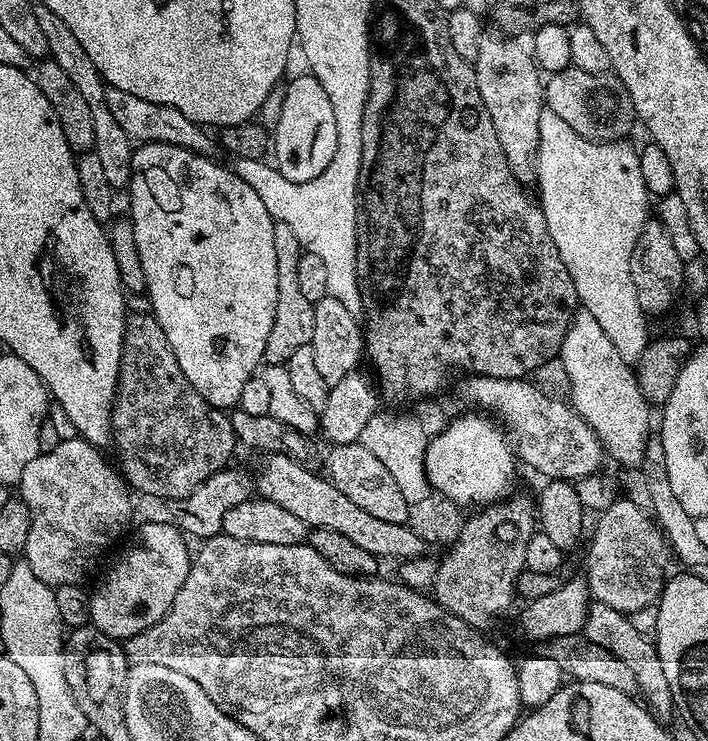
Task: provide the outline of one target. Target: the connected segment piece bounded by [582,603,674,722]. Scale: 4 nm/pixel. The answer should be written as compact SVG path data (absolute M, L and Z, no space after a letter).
M593 603L588 610L588 619L584 624L582 635L590 642L598 642L610 654L618 654L630 671L640 687L639 695L649 712L661 722L673 719L674 705L670 694L670 681L667 680L665 672L662 671L662 658L658 658L658 650L655 643L649 637L638 634L634 630L634 622L631 615L614 610L614 606Z

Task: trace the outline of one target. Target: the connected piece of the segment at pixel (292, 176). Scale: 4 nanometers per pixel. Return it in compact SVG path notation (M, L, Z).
M303 75L287 81L282 118L274 129L274 166L282 178L290 182L310 182L310 178L318 178L318 174L330 166L330 158L334 158L334 150L338 146L338 126L334 122L330 98L326 98L326 90L322 90L322 82L318 82L318 78Z

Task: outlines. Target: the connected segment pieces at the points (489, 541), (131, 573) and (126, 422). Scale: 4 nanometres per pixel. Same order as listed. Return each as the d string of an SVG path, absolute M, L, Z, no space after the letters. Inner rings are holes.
M511 500L481 507L477 511L480 512L477 516L469 515L463 521L458 538L451 545L452 553L444 561L441 559L436 566L436 581L430 589L436 603L477 630L488 630L492 620L498 619L511 606L512 600L517 599L516 583L521 572L525 571L526 545L538 530L538 517L534 511L533 501Z
M152 520L144 524L136 532L136 537L120 552L120 557L108 568L108 573L100 580L100 585L90 592L89 614L91 627L102 630L102 634L111 640L121 642L129 640L134 634L154 626L170 610L174 598L178 598L178 590L182 590L182 582L186 582L186 574L192 568L193 553L188 552L189 541L185 533L175 523L163 524L160 520Z
M136 312L133 316L131 313L124 321L124 345L116 400L112 403L110 444L120 455L119 471L133 493L141 492L144 496L157 496L171 502L186 498L199 484L206 482L206 478L225 467L231 461L228 459L232 451L238 448L238 441L229 413L206 402L202 394L190 386L186 374L182 374L182 366L178 366L178 358L174 358L174 350L170 350L170 342L166 342L166 334L162 334L162 326L155 316L144 312Z

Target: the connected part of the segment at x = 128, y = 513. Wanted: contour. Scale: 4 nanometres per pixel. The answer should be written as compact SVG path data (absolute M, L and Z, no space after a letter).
M82 439L60 440L49 453L42 453L22 470L18 485L19 499L30 510L30 534L26 538L22 556L30 570L42 582L59 584L81 583L84 575L96 564L96 559L123 534L132 520L132 500L125 481L103 460L101 449Z

